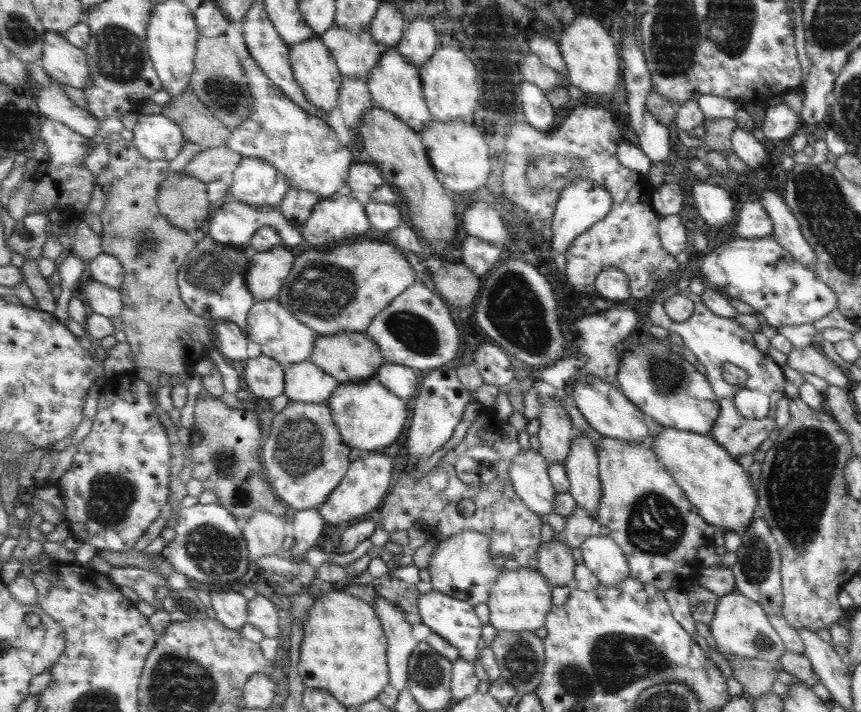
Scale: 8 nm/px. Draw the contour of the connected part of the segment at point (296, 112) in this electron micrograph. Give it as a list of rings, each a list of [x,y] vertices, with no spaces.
[[[249,55],[249,58],[242,60],[244,71],[249,79],[249,89],[253,95],[253,108],[250,118],[247,118],[242,125],[239,125],[232,132],[232,137],[227,141],[227,146],[235,152],[242,154],[247,158],[259,158],[259,160],[267,160],[269,164],[275,166],[275,170],[279,170],[285,178],[287,178],[290,188],[307,189],[314,192],[319,198],[329,198],[335,193],[343,193],[349,195],[352,188],[348,185],[348,178],[353,166],[353,154],[346,145],[339,142],[335,130],[327,124],[325,119],[309,114],[303,110],[295,101],[287,97],[260,67],[260,64]]]

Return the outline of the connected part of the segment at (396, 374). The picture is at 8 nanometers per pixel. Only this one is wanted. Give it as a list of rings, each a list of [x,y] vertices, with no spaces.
[[[383,363],[383,366],[378,369],[376,377],[397,396],[400,396],[404,401],[415,397],[419,380],[415,369],[407,365],[397,363]]]

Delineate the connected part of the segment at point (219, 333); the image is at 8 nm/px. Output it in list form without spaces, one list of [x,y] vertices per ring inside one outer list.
[[[221,321],[212,324],[213,339],[217,350],[233,360],[248,360],[249,336],[242,331],[237,323]]]

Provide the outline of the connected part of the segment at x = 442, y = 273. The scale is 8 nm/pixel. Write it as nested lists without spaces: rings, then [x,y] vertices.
[[[431,262],[430,274],[434,286],[453,306],[471,306],[477,302],[482,287],[480,276],[465,263]]]

